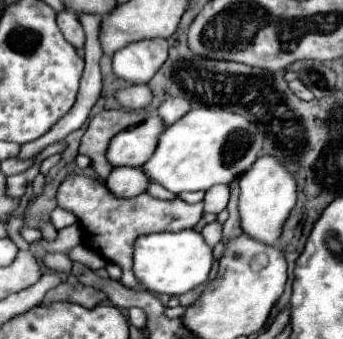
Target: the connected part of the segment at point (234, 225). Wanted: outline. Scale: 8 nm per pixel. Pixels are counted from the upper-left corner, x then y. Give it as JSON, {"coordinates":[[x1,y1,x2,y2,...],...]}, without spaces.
{"coordinates":[[238,184,232,186,232,198,228,202,230,216,224,222,224,238,222,238,222,242,228,240,228,238,234,238,238,234,242,234,242,230,238,230,238,208,236,208,236,204,238,204]]}

